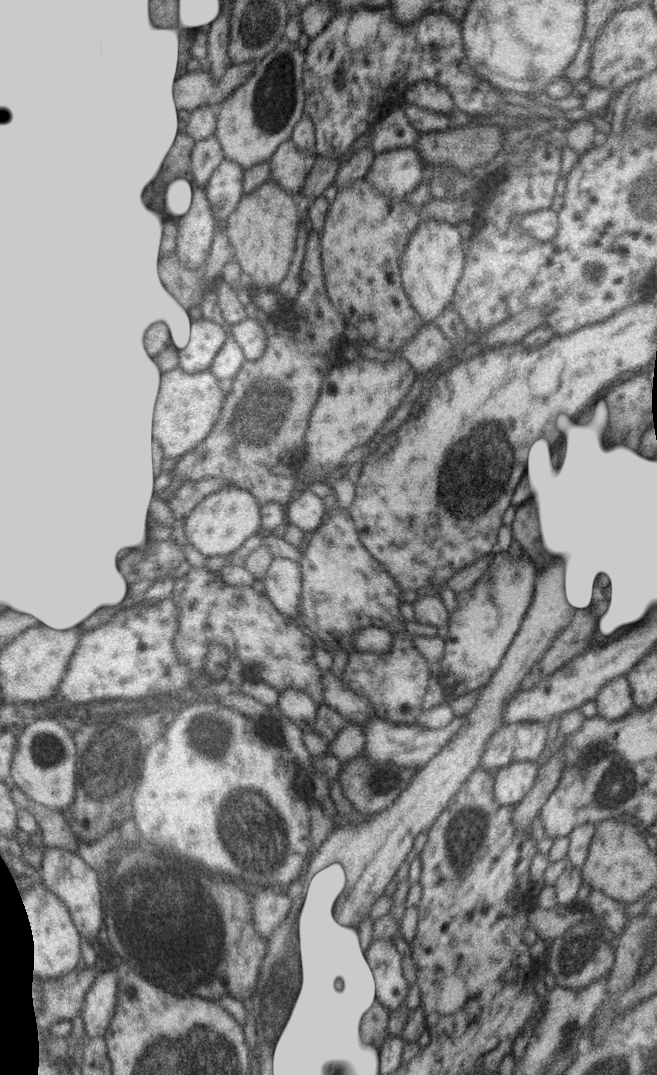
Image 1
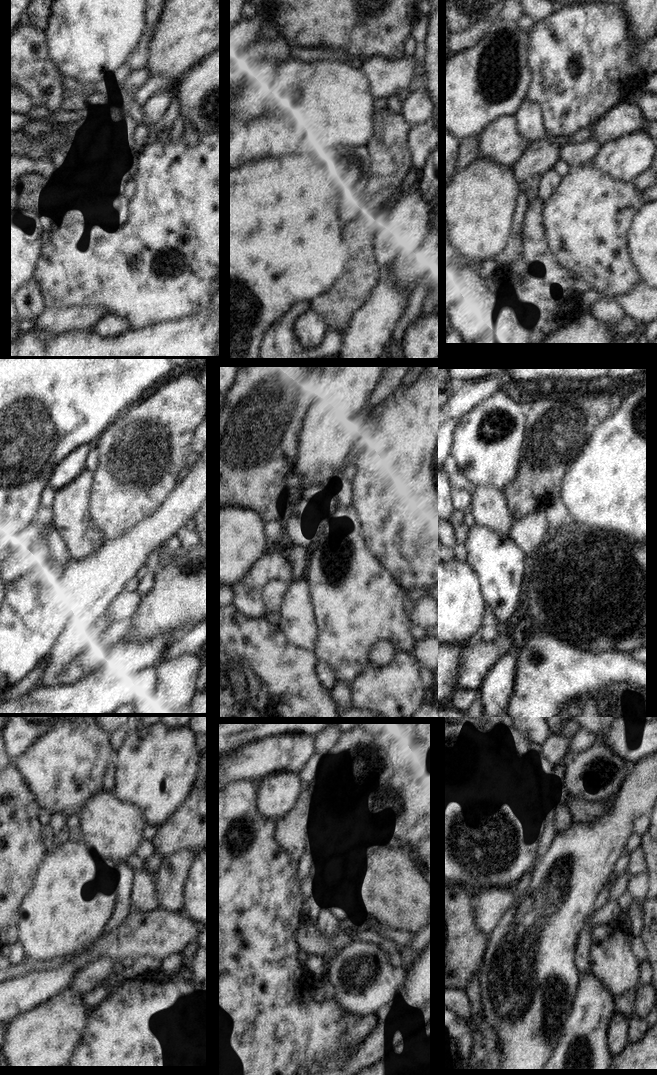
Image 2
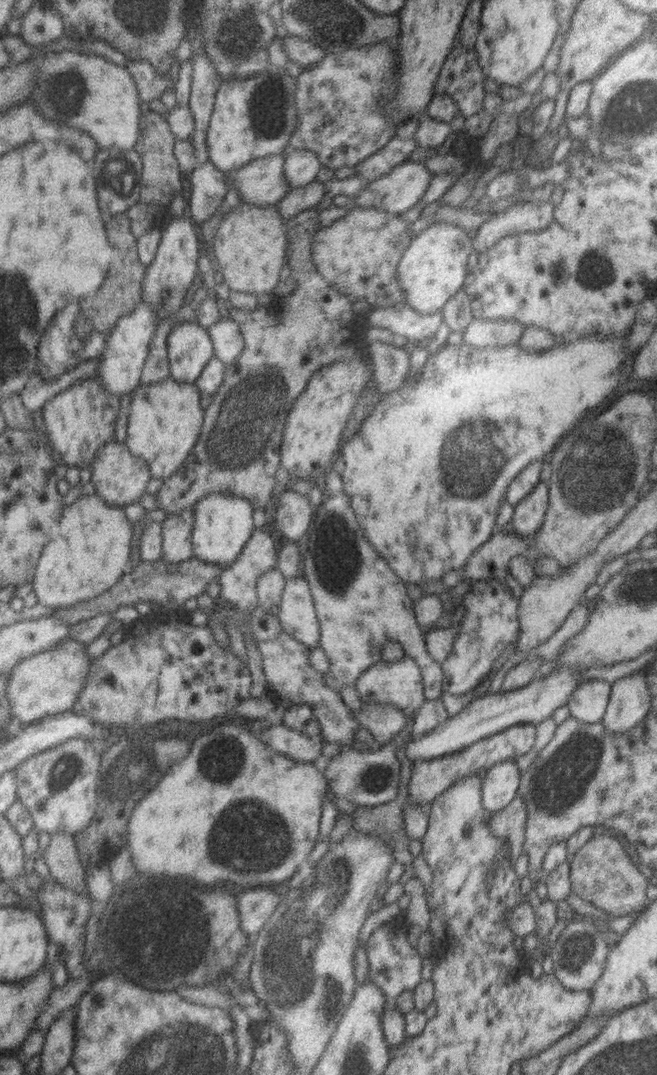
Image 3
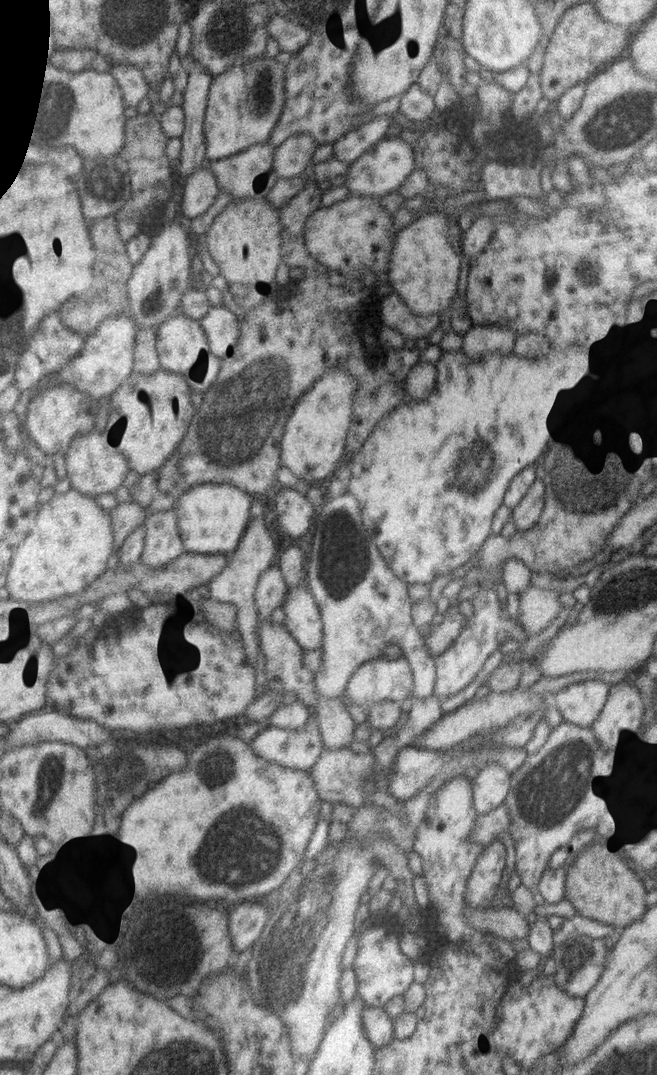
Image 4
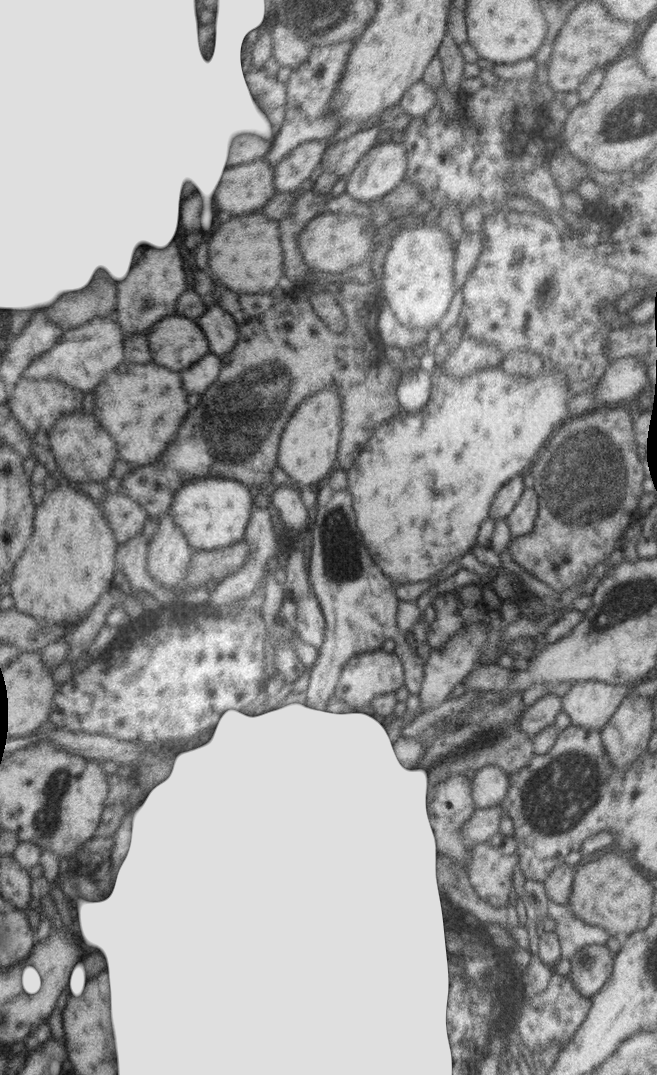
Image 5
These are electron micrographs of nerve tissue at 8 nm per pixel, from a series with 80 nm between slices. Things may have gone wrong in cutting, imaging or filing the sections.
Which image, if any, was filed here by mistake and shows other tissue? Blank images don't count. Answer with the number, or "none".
none

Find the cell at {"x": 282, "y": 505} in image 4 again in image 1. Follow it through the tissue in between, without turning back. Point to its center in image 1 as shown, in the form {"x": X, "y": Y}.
{"x": 304, "y": 513}

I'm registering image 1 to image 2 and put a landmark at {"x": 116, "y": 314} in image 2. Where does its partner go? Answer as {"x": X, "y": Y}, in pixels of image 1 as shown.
{"x": 539, "y": 327}

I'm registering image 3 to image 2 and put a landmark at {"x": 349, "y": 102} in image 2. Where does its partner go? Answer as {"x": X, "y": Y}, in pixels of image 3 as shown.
{"x": 124, "y": 103}

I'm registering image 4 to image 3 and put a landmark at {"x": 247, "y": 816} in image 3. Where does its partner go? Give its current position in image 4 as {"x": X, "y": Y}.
{"x": 244, "y": 824}

